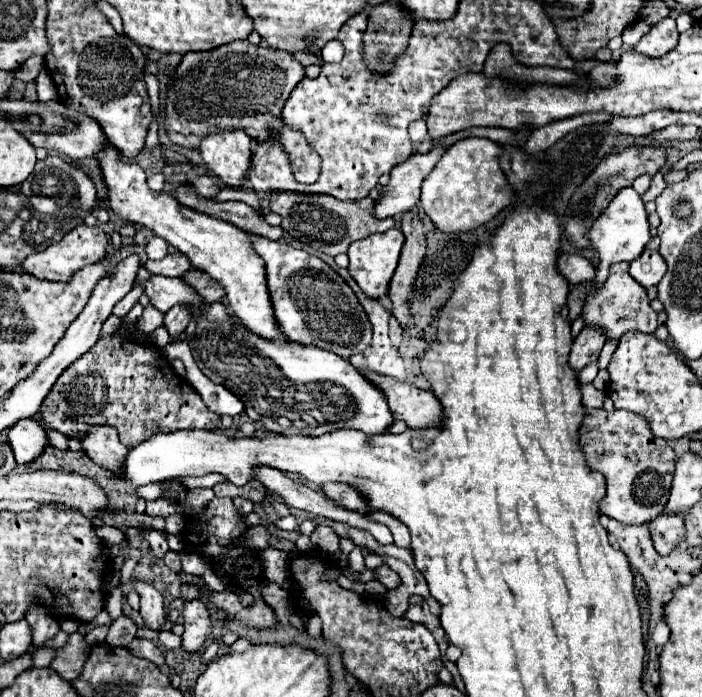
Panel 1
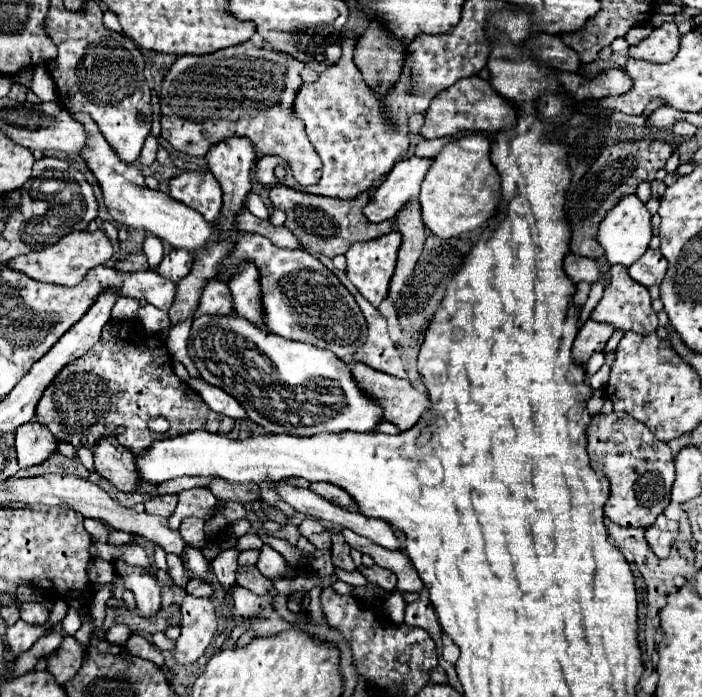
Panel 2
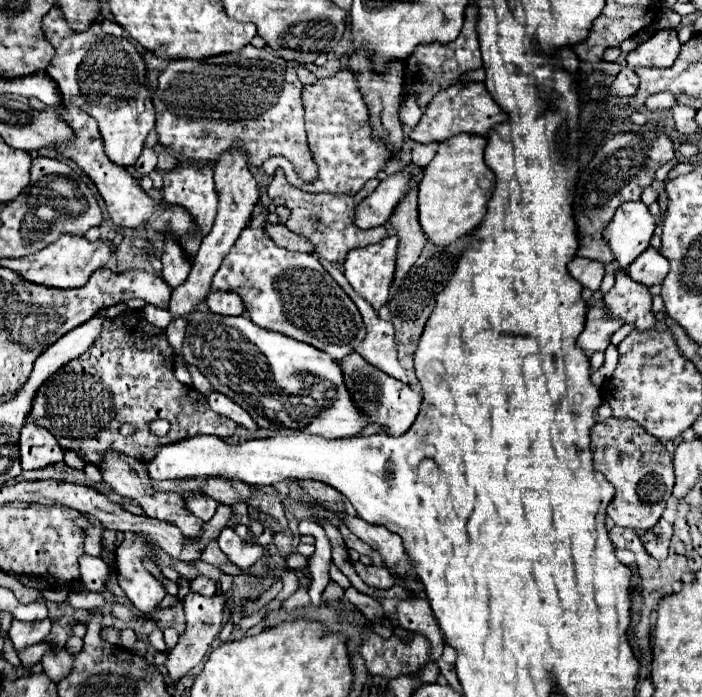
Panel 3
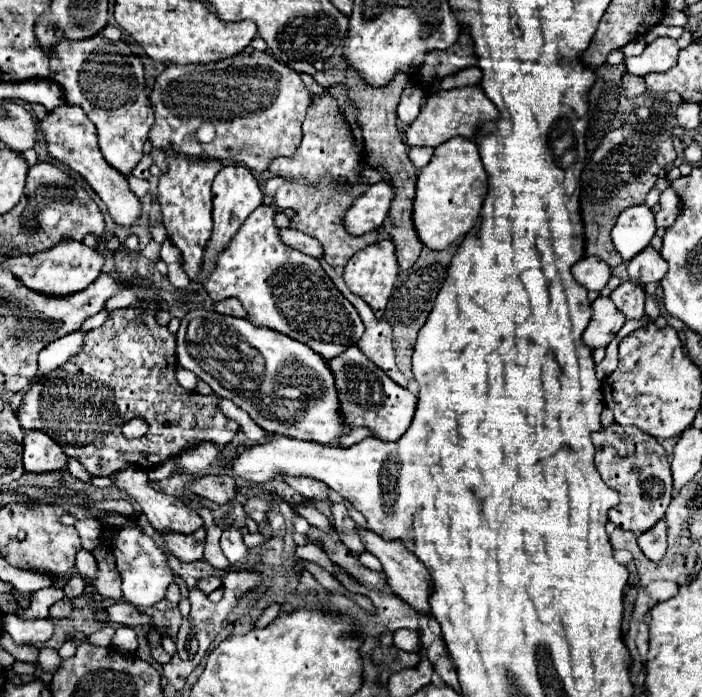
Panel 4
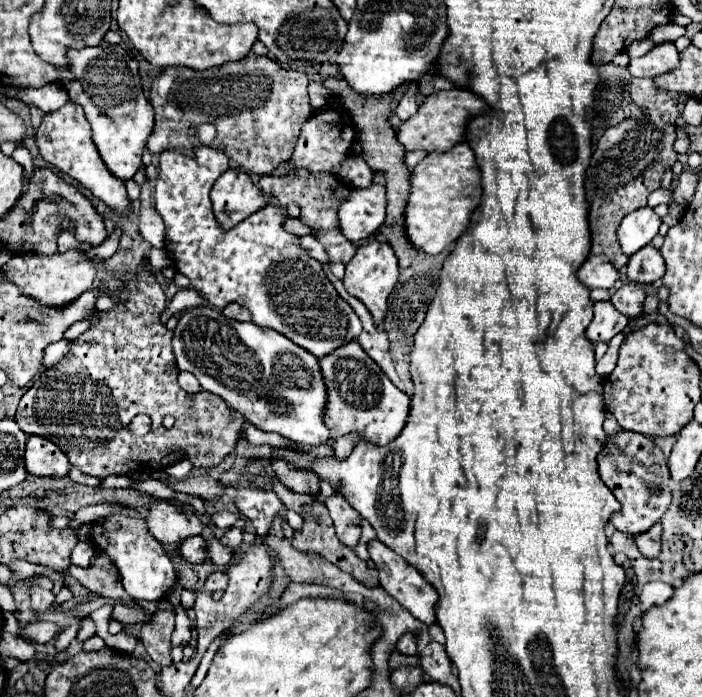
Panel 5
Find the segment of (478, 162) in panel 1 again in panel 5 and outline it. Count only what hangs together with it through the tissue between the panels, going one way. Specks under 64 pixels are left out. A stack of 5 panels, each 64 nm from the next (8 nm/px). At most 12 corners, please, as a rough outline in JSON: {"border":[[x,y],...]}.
{"border":[[468,142],[410,172],[404,232],[440,254],[482,198]]}

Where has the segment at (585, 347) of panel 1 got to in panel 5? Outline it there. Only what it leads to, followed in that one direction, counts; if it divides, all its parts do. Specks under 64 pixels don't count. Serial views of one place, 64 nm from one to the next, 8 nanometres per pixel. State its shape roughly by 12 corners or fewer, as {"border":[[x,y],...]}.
{"border":[[594,304],[594,320],[586,328],[592,342],[610,342],[630,318]]}

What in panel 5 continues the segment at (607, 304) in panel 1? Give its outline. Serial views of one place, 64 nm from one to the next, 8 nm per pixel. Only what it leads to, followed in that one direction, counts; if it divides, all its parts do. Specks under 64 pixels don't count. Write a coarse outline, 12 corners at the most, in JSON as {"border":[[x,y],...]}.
{"border":[[636,282],[612,294],[612,304],[634,318],[642,314],[646,292]]}

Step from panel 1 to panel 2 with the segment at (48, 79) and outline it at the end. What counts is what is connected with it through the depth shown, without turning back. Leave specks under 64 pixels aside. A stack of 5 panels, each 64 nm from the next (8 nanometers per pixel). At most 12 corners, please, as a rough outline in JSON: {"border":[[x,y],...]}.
{"border":[[44,66],[26,84],[42,102],[58,102],[52,76]]}

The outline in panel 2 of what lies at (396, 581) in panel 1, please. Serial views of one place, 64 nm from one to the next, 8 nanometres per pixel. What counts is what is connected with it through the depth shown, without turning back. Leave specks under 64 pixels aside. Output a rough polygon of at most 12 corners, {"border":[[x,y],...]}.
{"border":[[360,566],[368,584],[390,592],[396,576],[386,568]]}

